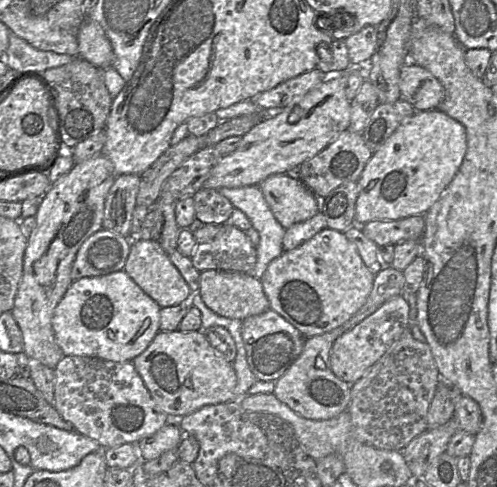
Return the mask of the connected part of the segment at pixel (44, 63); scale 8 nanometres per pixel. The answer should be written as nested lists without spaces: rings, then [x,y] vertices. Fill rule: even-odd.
[[[12,32],[5,53],[5,63],[9,69],[16,72],[37,70],[43,73],[47,69],[66,65],[72,62],[74,58],[65,54],[38,50]]]

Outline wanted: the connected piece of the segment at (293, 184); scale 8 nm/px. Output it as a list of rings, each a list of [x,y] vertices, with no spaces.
[[[273,174],[258,186],[273,215],[285,229],[319,212],[315,194],[300,179]]]

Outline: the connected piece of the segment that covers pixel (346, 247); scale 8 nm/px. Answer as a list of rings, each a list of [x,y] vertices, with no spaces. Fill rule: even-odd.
[[[326,227],[297,248],[283,251],[269,263],[260,280],[270,309],[284,317],[307,339],[329,332],[350,319],[366,302],[375,274],[366,266],[357,246],[344,232]]]

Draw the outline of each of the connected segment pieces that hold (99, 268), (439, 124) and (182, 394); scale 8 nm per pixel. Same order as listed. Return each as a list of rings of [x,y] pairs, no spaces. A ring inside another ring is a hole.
[[[101,229],[81,245],[72,265],[72,281],[124,270],[132,240]]]
[[[437,109],[416,112],[405,119],[388,140],[373,153],[359,179],[355,220],[363,225],[373,220],[396,220],[425,214],[458,172],[467,150],[464,126]]]
[[[181,330],[160,331],[150,345],[137,357],[132,364],[141,376],[155,403],[171,418],[180,419],[206,405],[232,401],[235,398],[234,389],[237,376],[233,363],[227,361],[210,344],[206,332]]]

